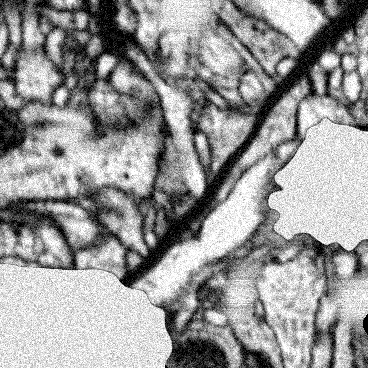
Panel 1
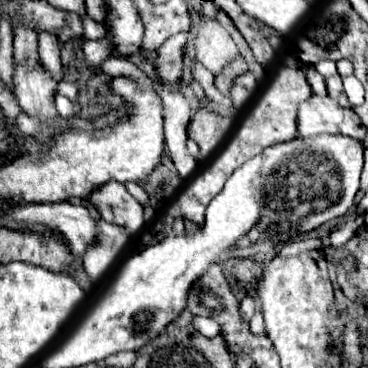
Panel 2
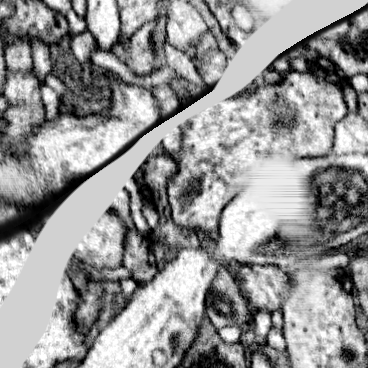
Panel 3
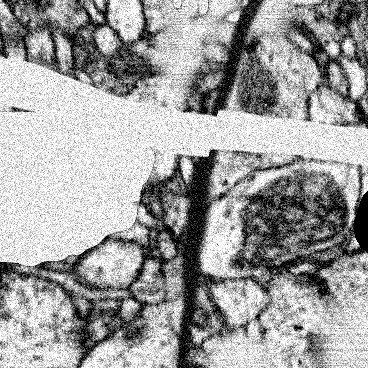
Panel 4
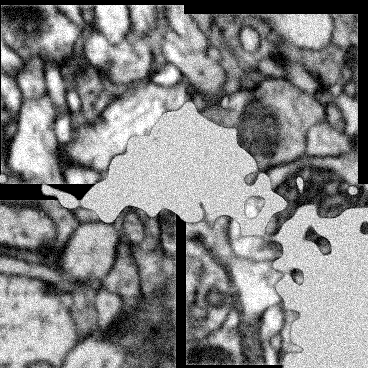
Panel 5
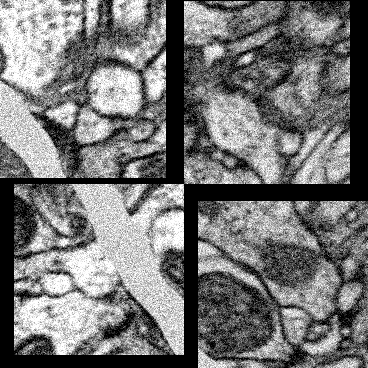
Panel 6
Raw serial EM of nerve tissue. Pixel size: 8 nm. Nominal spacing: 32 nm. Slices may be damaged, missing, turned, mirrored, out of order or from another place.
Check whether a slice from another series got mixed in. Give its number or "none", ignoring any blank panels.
none

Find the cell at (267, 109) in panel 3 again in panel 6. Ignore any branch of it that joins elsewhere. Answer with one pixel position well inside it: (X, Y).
(255, 227)

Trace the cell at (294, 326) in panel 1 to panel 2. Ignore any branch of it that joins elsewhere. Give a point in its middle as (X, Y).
(297, 290)

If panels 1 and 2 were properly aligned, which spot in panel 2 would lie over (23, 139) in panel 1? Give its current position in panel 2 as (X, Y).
(31, 150)

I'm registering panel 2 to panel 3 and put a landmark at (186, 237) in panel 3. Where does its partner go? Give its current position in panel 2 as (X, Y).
(174, 229)

